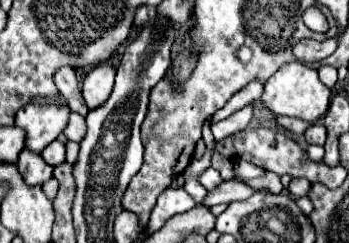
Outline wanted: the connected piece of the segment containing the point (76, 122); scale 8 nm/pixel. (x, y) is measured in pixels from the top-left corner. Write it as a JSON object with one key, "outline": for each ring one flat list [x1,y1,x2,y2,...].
{"outline":[[70,114,70,122,68,122,68,128,64,130,64,134,68,136,68,140,74,140,74,142,82,142,82,138,86,136,86,120,80,116,80,114]]}

